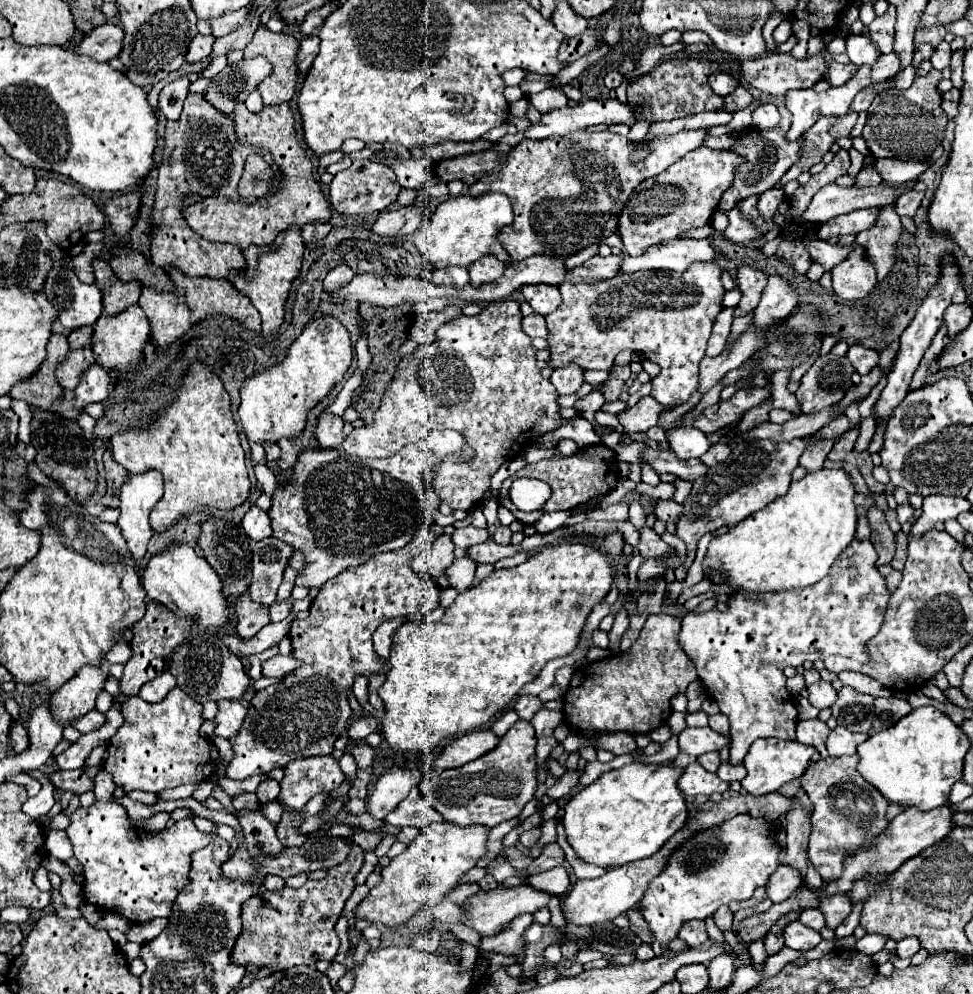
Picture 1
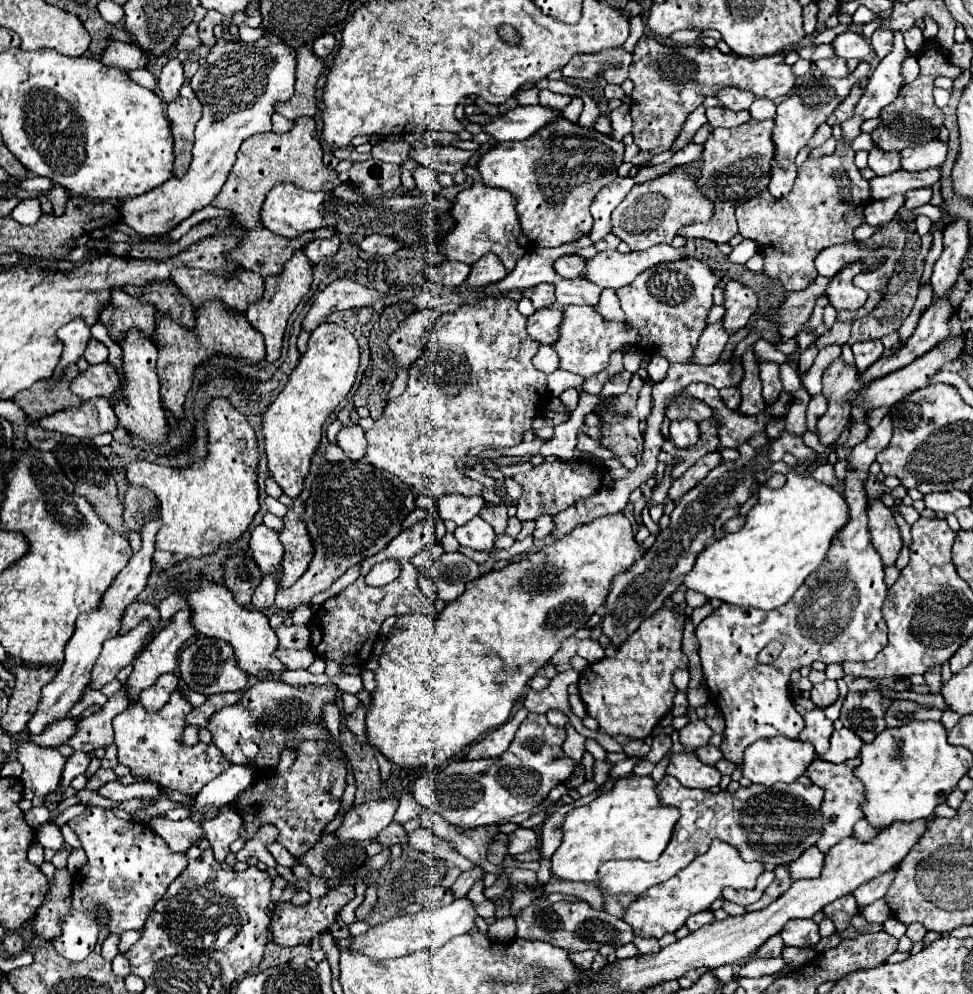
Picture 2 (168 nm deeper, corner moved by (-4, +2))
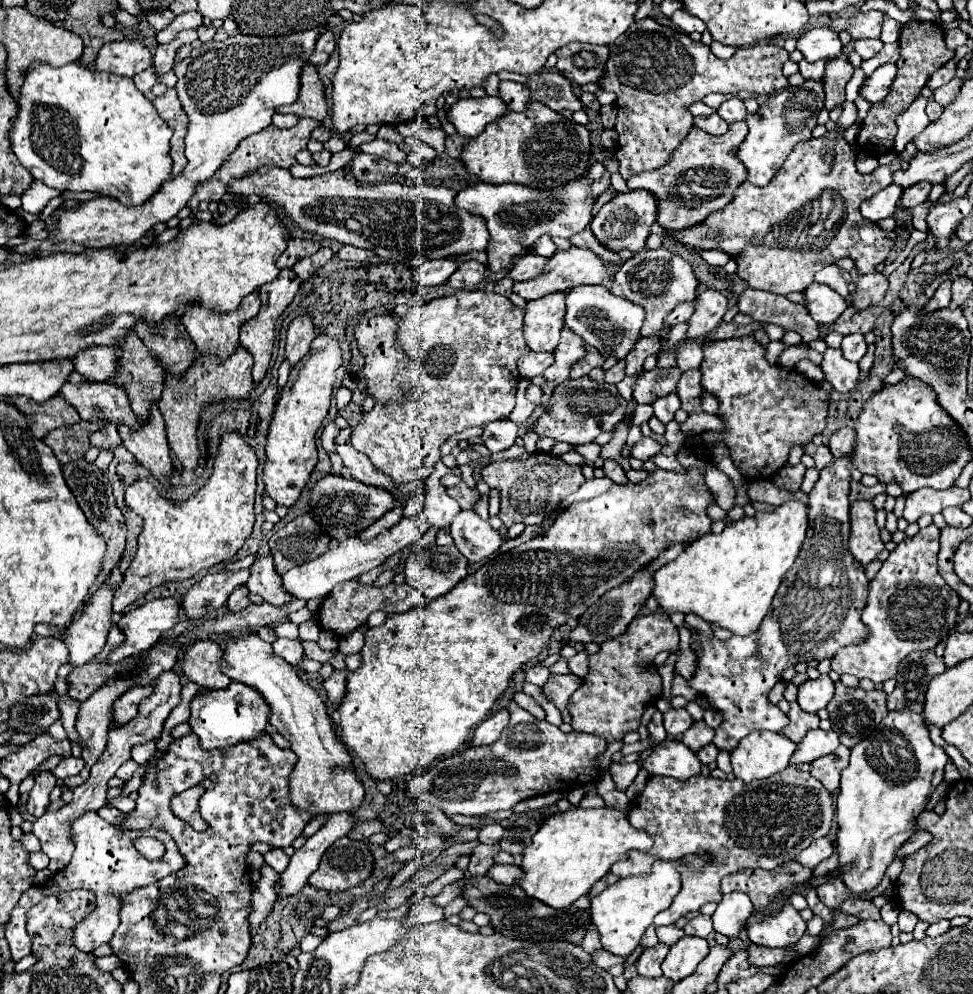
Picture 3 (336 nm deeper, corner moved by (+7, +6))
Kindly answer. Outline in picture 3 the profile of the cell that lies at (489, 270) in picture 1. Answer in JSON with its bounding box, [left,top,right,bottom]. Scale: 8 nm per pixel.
[448,260,486,290]

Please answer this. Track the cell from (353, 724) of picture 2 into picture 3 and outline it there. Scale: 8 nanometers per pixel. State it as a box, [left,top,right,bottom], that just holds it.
[324,668,348,706]

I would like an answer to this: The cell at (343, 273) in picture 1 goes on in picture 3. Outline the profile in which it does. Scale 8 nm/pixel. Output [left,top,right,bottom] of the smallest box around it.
[284,316,316,368]

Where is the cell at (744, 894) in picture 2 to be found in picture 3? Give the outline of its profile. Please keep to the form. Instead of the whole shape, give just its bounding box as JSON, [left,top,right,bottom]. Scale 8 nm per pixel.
[612,766,834,926]

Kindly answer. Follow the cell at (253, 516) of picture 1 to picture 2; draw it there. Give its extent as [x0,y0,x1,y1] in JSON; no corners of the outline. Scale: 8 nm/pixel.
[249,524,283,574]

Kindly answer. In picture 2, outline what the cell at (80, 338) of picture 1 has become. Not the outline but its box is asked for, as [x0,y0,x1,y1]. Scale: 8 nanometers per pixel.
[83,338,107,364]

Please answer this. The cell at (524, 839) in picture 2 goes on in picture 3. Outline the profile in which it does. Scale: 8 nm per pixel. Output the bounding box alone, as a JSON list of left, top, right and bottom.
[478,824,504,844]

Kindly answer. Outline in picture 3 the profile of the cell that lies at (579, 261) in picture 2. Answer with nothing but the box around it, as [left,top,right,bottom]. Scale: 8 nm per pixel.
[508,254,546,282]

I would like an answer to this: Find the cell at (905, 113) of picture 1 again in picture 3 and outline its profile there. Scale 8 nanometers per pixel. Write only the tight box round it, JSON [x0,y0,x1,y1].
[856,20,954,156]

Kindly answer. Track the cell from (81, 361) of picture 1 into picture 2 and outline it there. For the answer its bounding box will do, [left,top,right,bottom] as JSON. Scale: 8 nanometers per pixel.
[71,362,119,400]

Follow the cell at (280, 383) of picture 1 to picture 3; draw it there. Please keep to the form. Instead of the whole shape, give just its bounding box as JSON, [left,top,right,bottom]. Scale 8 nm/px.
[262,334,342,508]

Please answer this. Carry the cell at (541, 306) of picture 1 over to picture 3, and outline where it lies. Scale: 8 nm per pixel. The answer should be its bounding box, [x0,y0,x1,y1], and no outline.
[514,248,618,300]

